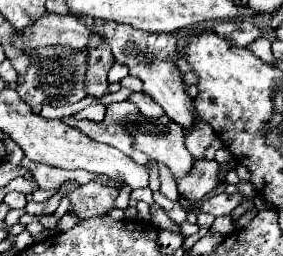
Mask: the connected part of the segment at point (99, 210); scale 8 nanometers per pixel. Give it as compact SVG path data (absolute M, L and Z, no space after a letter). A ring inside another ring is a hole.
M86 183L76 189L72 189L68 195L72 213L82 221L82 219L92 219L92 217L104 217L110 213L114 207L114 201L118 197L118 191L112 187L106 187L102 183Z

